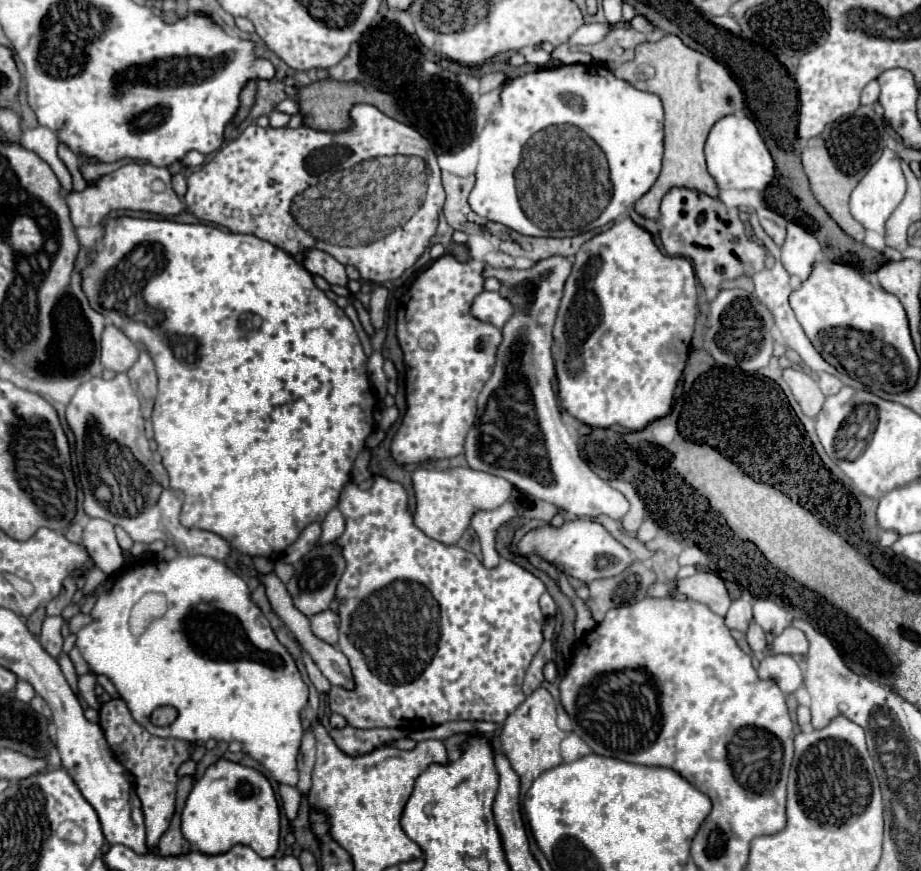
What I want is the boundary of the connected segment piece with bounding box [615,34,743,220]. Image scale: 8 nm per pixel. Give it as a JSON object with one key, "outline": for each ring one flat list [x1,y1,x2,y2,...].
{"outline":[[663,36,655,44,641,44,635,48,635,58,621,64,615,76,627,80,631,86,653,92,661,98,665,108,665,154,663,170,657,182,647,194,635,202,635,210,645,218,659,218,661,198,671,188,689,188,703,192,711,198,719,196,715,180,709,176,703,156,703,144,707,140,709,128,729,114,743,112,743,92,737,82,729,76,727,68,709,56,703,56,687,48,677,36]]}

